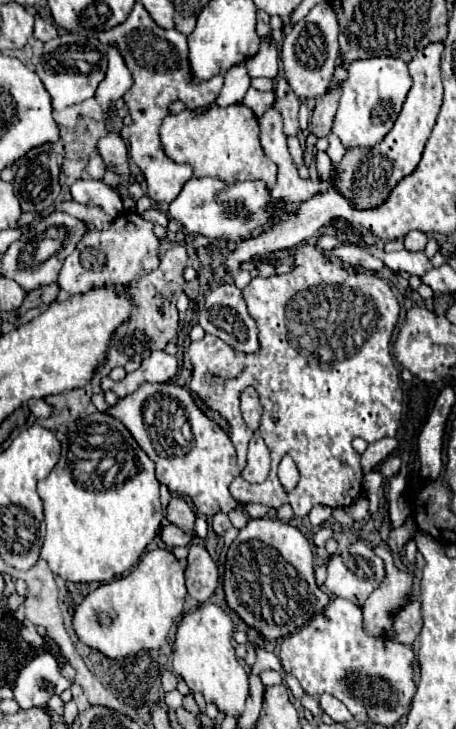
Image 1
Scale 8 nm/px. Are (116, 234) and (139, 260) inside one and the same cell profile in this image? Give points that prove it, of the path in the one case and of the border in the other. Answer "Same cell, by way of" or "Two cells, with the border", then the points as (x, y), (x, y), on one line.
Same cell, by way of (125, 248)

